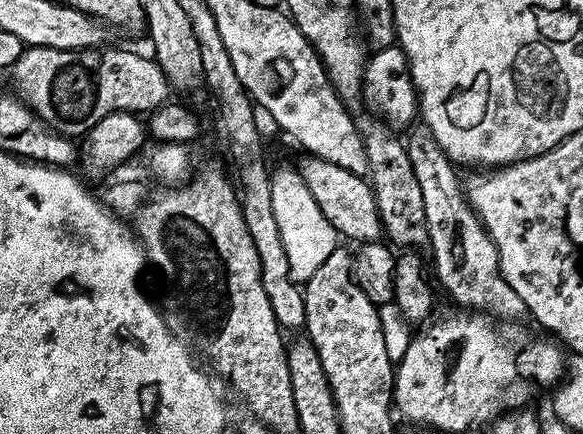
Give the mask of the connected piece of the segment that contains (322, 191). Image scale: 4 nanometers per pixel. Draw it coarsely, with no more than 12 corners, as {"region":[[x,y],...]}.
{"region":[[313,155],[296,165],[343,238],[381,242],[369,180]]}

